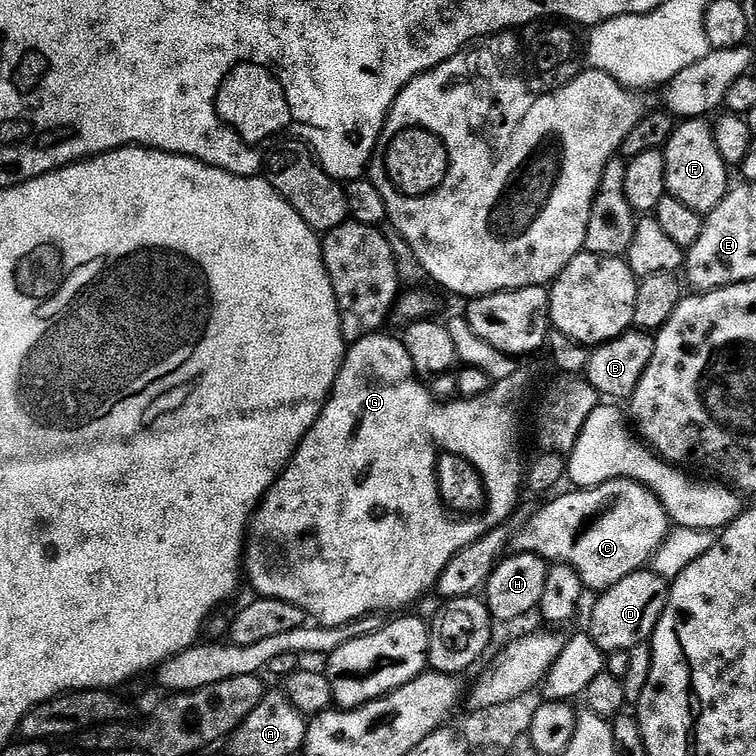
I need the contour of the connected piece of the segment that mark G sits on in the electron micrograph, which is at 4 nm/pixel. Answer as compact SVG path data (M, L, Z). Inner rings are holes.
M377 334L367 336L355 341L345 351L344 364L340 368L338 378L334 382L332 392L328 396L328 401L324 403L322 414L314 422L314 426L302 438L298 450L292 455L292 461L284 467L284 473L274 482L272 489L265 494L260 502L260 507L256 509L256 515L252 518L250 531L246 537L246 576L252 579L252 584L257 588L261 597L269 596L275 600L285 600L291 604L296 604L304 609L309 617L312 616L317 625L325 628L342 626L351 620L361 620L363 616L373 614L396 614L401 610L408 610L415 600L420 600L428 591L435 589L440 583L442 570L466 546L470 546L478 538L485 534L485 527L496 528L505 523L508 515L516 508L516 503L520 500L520 487L523 489L526 484L526 460L524 464L524 448L520 445L520 412L516 409L516 400L512 396L520 396L524 392L524 387L528 384L528 376L524 370L518 370L510 378L497 380L492 385L491 392L484 396L470 396L467 398L455 398L449 404L439 404L432 397L432 392L424 383L417 379L417 372L414 370L414 362L410 362L410 354L406 354L406 346L403 339L392 336ZM438 450L449 452L450 454L462 454L464 457L472 457L475 465L485 472L487 477L486 485L492 491L492 504L489 514L486 517L485 527L478 523L469 525L460 523L449 523L444 519L444 512L439 507L437 501L436 483L434 482L434 468L437 465Z

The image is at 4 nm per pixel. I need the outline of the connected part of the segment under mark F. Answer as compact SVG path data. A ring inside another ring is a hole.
M688 118L677 123L662 151L666 162L667 195L678 198L678 202L690 206L690 210L695 212L701 214L713 212L730 191L730 183L728 184L730 168L724 163L722 154L718 154L712 124L704 118Z

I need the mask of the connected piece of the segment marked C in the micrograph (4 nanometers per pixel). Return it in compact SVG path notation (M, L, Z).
M611 480L596 488L571 491L550 501L541 512L534 513L532 521L517 536L515 533L511 537L510 548L513 553L525 552L539 556L545 562L569 564L580 575L580 581L589 593L606 592L630 573L641 571L668 536L670 521L666 510L649 488L643 488L633 480Z

